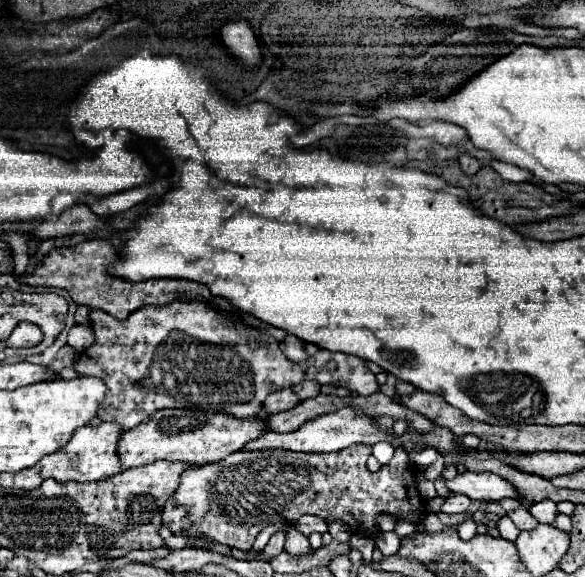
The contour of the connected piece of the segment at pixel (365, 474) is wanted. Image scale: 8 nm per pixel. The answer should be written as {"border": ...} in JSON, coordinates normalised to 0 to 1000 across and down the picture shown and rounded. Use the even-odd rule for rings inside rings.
{"border":[[[607,771],[607,775],[593,775],[593,778],[586,778],[586,782],[573,782],[573,785],[504,785],[504,782],[491,782],[491,778],[439,778],[439,782],[409,782],[409,785],[395,785],[391,792],[385,792],[381,799],[374,799],[374,802],[361,802],[361,806],[354,806],[354,809],[326,809],[326,813],[320,813],[320,816],[313,816],[313,827],[309,827],[309,834],[306,834],[306,844],[299,847],[299,858],[292,858],[292,865],[285,865],[285,872],[282,872],[282,879],[279,879],[279,893],[275,893],[275,899],[279,899],[279,910],[285,910],[289,917],[292,917],[292,924],[296,927],[323,927],[323,931],[350,931],[350,934],[357,934],[357,938],[364,938],[364,941],[378,941],[378,945],[388,945],[388,948],[402,948],[402,951],[429,951],[432,948],[432,938],[436,938],[436,931],[439,931],[439,924],[450,917],[450,913],[456,913],[456,910],[467,910],[470,906],[470,899],[484,899],[487,906],[508,906],[508,899],[515,896],[515,893],[542,893],[542,896],[549,896],[549,899],[583,899],[593,913],[600,913],[607,924],[621,924],[621,927],[638,927],[638,924],[644,924],[644,896],[651,893],[651,889],[665,889],[665,893],[672,893],[672,896],[679,896],[682,903],[692,903],[692,899],[699,899],[699,903],[706,903],[706,906],[713,906],[716,899],[723,899],[723,868],[720,868],[720,861],[716,861],[716,854],[713,854],[713,844],[709,844],[709,827],[706,827],[706,820],[703,820],[703,813],[699,813],[699,795],[696,795],[696,785],[689,782],[689,778],[679,778],[675,782],[675,789],[672,789],[672,795],[662,802],[662,806],[655,806],[644,820],[634,820],[631,813],[627,813],[627,795],[631,795],[631,789],[634,789],[634,775],[627,775],[627,771]]]}

